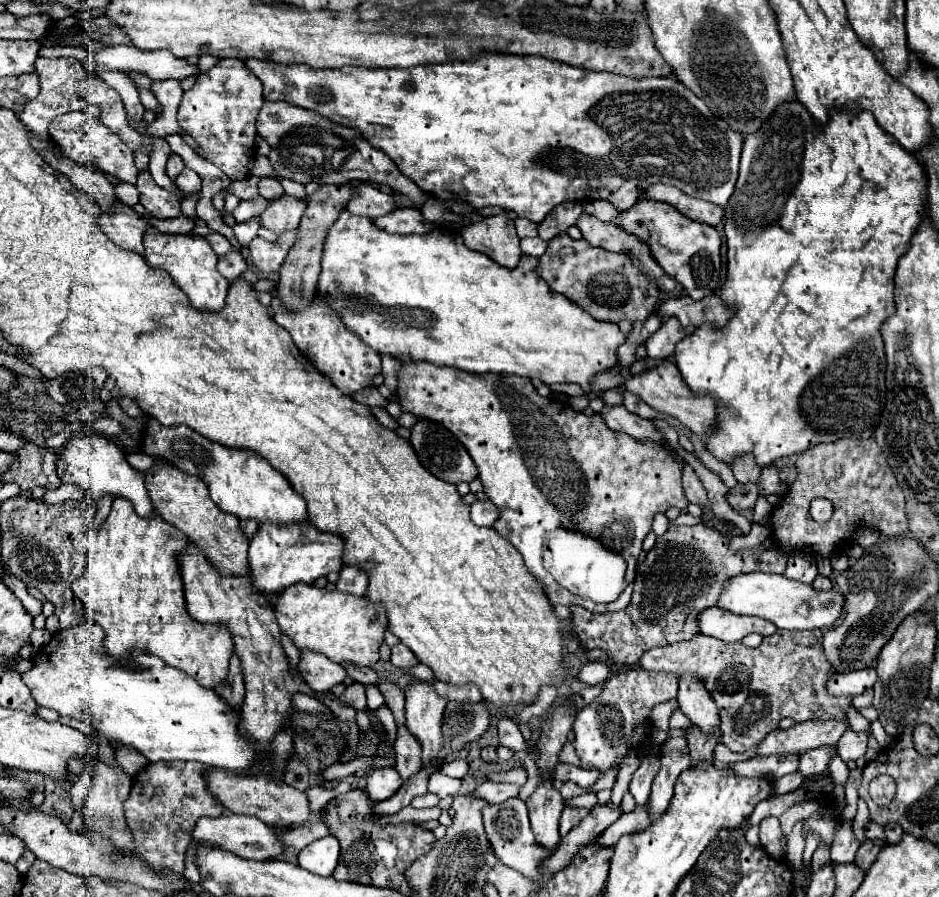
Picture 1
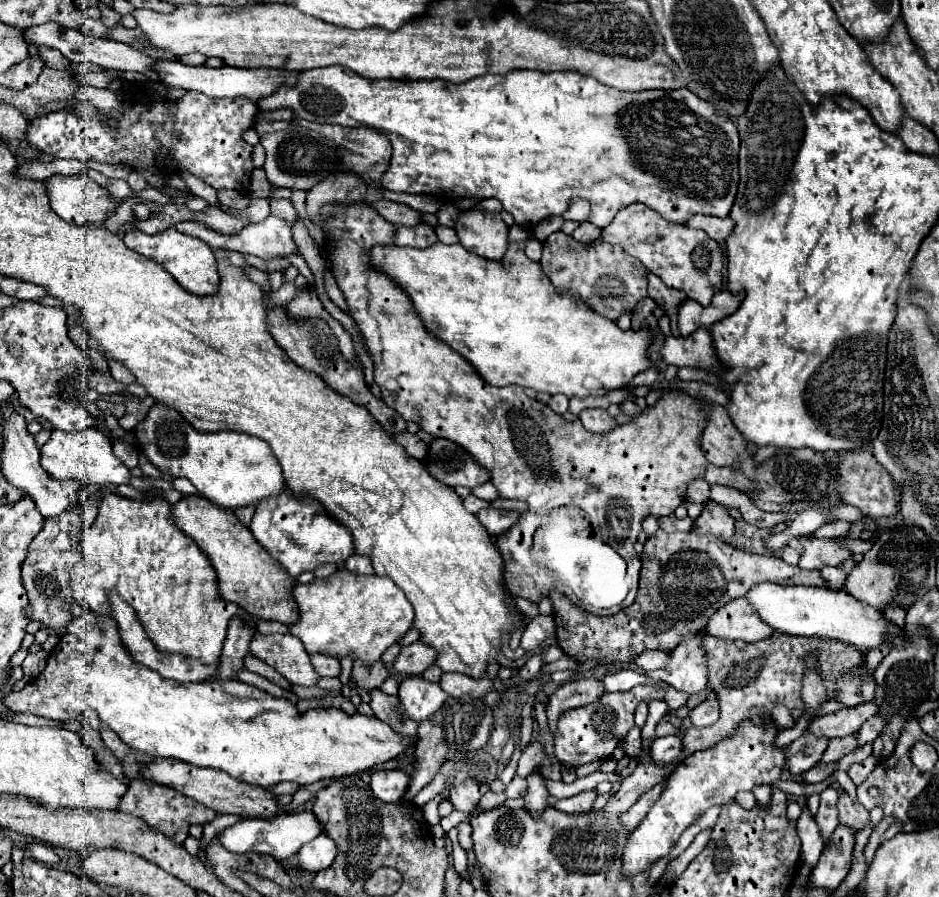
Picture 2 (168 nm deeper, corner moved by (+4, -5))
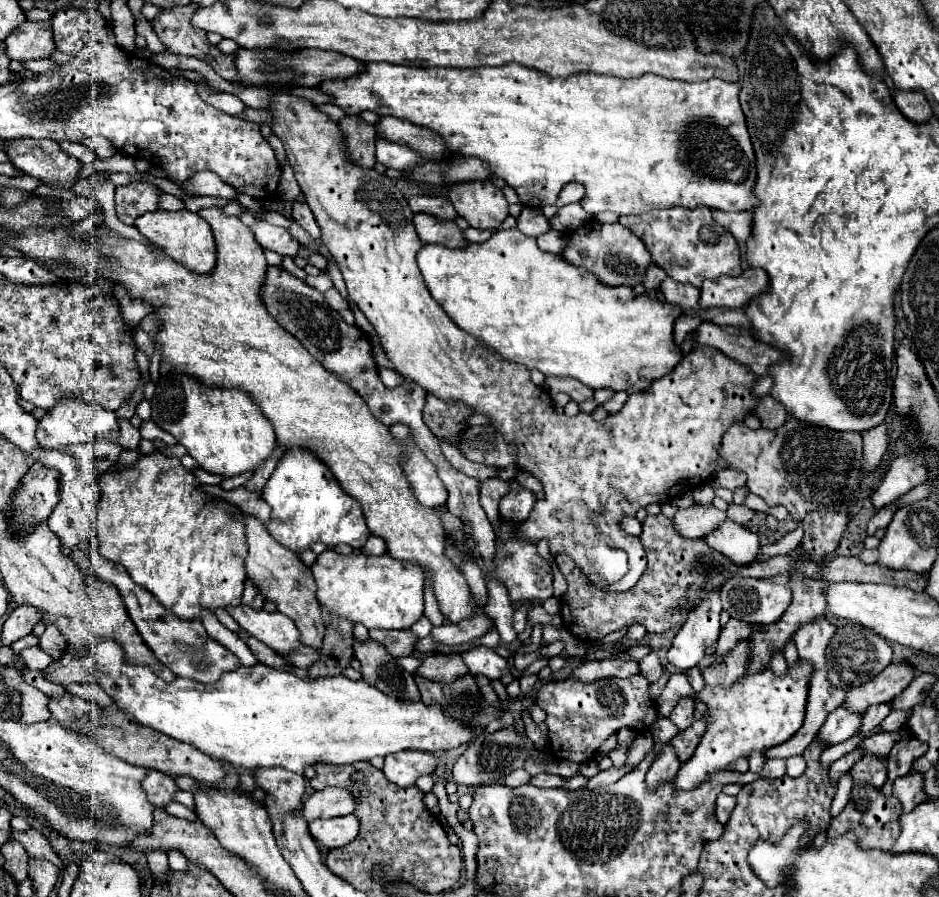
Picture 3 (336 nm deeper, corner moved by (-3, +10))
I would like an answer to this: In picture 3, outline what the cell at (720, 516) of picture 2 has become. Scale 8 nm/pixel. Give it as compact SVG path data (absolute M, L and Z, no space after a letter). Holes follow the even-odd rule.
M694 504L686 510L678 510L674 516L674 524L678 532L686 538L698 538L712 534L728 516L724 510L718 510L714 504Z

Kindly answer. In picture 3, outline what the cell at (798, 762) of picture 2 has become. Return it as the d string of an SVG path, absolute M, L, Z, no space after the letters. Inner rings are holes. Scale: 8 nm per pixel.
M842 706L830 712L826 722L822 724L816 740L826 746L834 746L838 742L848 740L854 734L854 728L858 728L858 712L846 712Z

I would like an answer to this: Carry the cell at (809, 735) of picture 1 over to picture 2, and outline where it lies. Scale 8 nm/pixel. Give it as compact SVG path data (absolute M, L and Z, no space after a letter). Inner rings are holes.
M873 701L857 705L857 707L845 707L845 709L831 713L831 715L823 715L823 717L813 719L811 727L807 731L815 733L819 737L825 735L829 739L847 737L847 735L853 735L855 731L859 731L861 723L867 721L869 717L873 717L875 713L877 713L877 707Z

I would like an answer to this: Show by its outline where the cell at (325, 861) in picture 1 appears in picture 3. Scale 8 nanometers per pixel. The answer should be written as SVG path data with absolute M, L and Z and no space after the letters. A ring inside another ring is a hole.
M354 814L348 816L340 816L340 818L330 818L330 820L314 820L308 824L312 838L332 850L332 848L342 848L346 846L350 840L354 840L358 836L358 820Z

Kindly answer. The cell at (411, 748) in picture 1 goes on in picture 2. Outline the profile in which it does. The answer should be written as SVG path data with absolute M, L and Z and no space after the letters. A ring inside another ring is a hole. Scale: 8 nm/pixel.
M373 689L369 691L369 695L371 695L369 705L377 719L391 725L391 729L395 729L405 737L411 737L411 739L417 737L417 723L413 719L407 719L407 715L403 715L403 707L397 695L387 695L381 689Z

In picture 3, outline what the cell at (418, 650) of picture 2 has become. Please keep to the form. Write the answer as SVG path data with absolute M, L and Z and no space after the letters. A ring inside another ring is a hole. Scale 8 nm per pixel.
M484 614L484 616L474 616L474 620L466 620L466 622L462 620L462 624L446 622L442 626L434 626L430 636L438 644L458 646L458 644L464 644L464 642L484 636L490 628L492 628L492 620Z

